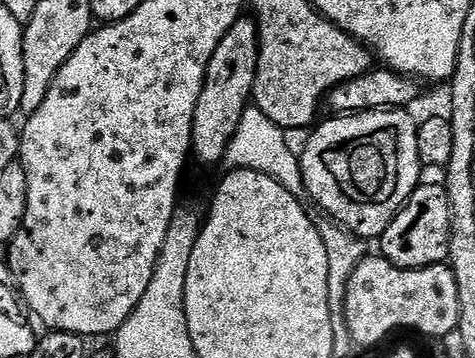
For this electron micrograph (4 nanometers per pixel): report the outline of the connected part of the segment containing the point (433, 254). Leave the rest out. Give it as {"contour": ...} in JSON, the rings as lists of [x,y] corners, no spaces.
{"contour":[[[424,182],[416,187],[406,203],[395,214],[395,220],[385,229],[378,240],[378,250],[383,258],[395,267],[404,267],[412,271],[418,267],[434,267],[442,264],[449,253],[449,197],[446,186]]]}

